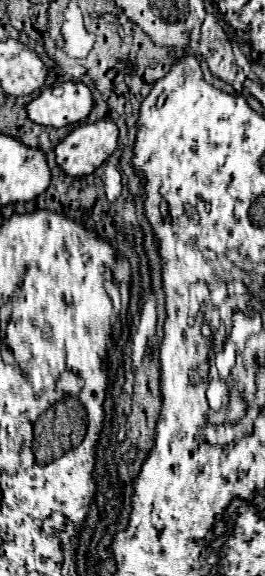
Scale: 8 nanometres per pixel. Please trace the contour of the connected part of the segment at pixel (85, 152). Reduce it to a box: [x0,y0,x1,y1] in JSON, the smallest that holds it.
[56,121,118,177]

